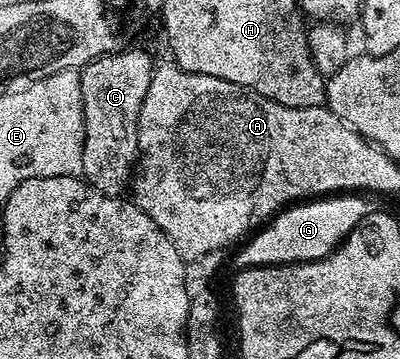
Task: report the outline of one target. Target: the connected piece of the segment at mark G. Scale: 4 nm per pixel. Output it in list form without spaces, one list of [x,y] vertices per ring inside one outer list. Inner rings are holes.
[[[346,192],[341,196],[306,200],[283,209],[241,247],[243,250],[238,254],[237,265],[242,268],[277,266],[292,262],[313,262],[315,258],[323,258],[325,254],[332,253],[371,213],[372,206],[362,198],[365,197]]]

